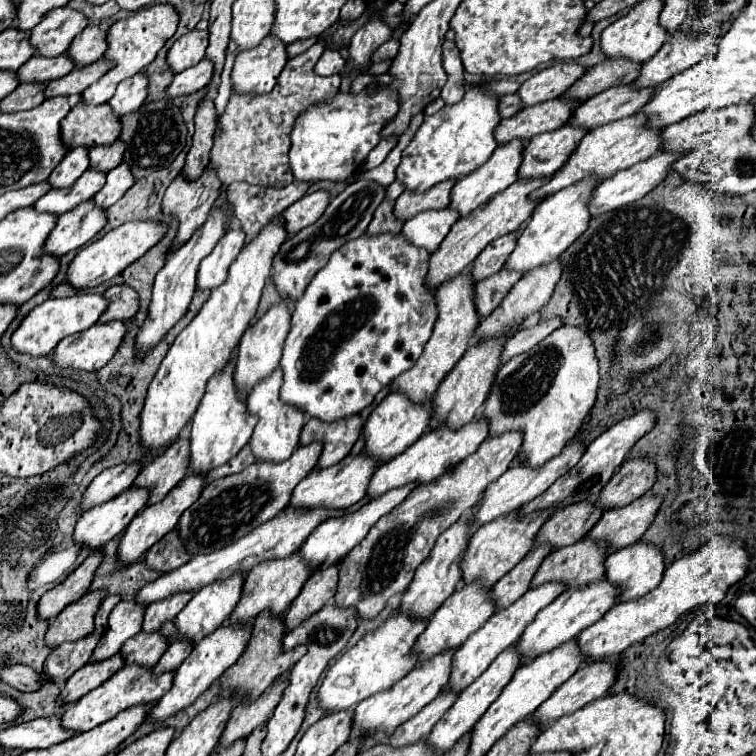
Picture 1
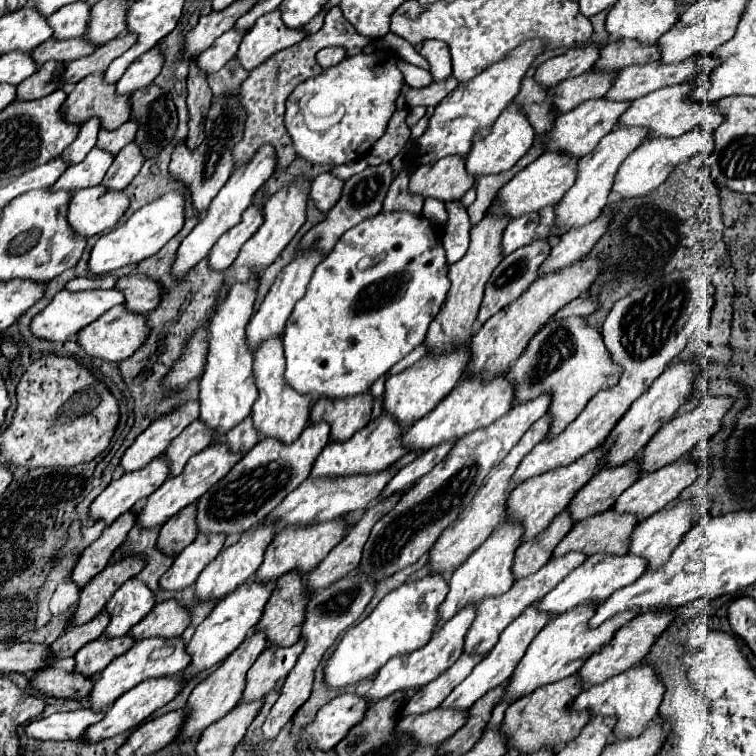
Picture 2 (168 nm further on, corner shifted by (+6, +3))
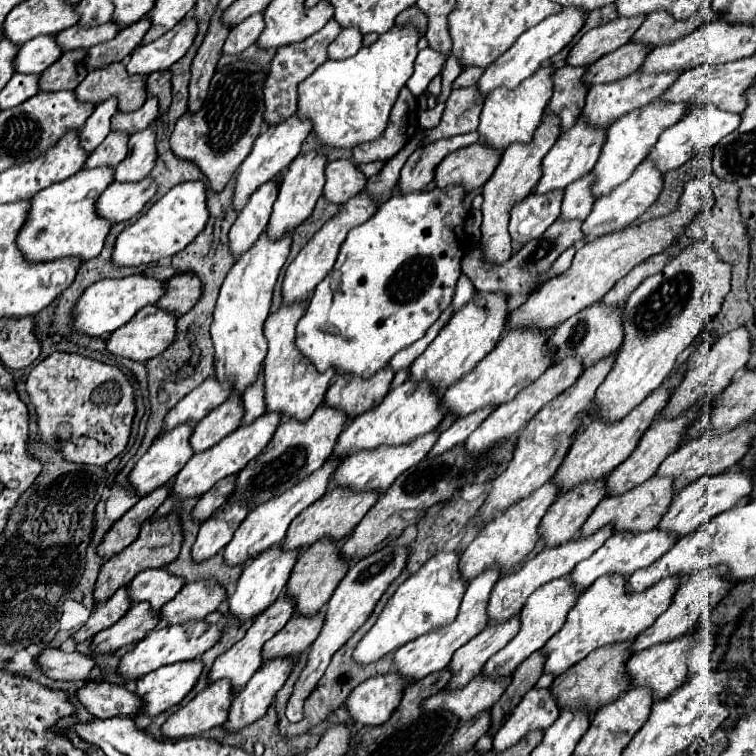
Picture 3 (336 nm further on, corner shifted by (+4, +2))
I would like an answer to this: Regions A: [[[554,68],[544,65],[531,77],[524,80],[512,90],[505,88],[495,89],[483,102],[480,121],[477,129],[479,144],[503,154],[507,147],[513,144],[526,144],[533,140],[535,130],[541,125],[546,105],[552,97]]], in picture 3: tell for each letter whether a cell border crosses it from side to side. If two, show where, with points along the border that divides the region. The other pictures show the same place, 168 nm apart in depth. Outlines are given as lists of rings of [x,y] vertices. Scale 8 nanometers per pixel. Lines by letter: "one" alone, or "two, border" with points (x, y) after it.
A: one

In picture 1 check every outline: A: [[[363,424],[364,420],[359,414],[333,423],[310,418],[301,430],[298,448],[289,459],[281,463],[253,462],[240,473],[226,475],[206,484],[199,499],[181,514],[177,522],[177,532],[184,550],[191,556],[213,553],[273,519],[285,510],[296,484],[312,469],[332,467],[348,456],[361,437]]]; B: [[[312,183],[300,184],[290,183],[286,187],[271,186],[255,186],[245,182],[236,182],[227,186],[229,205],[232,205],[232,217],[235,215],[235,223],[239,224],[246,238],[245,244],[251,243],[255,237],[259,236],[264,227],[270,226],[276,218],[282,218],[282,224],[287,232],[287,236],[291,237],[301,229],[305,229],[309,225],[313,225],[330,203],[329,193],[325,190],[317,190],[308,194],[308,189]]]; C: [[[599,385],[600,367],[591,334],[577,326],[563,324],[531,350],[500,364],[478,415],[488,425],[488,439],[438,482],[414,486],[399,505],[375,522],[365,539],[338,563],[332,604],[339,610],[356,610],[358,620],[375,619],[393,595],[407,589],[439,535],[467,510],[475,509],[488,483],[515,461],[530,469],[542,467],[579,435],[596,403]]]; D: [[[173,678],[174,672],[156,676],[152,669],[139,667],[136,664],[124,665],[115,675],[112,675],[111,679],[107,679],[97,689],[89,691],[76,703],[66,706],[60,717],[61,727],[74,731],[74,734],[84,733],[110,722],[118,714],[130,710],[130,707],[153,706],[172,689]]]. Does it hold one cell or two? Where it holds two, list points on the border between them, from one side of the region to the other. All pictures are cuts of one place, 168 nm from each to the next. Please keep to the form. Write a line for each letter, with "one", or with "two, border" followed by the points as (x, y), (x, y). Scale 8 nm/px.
A: two, border (298, 446), (305, 446), (314, 441), (318, 441), (321, 444), (320, 455), (314, 467)
B: two, border (307, 194), (293, 202), (281, 216)
C: two, border (488, 438), (510, 430), (517, 430), (522, 437), (517, 460)
D: one

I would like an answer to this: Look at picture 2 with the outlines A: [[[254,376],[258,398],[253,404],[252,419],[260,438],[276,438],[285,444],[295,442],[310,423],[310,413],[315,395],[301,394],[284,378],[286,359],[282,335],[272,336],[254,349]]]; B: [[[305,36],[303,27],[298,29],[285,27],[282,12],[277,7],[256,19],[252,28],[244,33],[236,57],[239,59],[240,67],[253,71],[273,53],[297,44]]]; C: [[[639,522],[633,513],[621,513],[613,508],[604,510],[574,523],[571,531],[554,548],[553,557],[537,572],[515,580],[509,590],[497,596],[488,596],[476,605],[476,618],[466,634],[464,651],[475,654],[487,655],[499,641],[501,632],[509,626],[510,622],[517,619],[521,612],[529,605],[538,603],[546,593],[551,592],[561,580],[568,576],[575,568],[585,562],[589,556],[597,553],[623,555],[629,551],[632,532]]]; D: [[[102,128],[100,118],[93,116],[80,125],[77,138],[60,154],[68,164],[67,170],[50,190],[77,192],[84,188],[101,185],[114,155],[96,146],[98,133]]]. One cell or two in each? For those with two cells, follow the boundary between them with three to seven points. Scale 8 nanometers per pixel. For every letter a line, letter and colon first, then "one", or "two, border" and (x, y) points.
A: one
B: one
C: two, border (554, 556), (572, 550), (581, 550), (588, 556)
D: two, border (95, 145), (80, 161), (68, 167)

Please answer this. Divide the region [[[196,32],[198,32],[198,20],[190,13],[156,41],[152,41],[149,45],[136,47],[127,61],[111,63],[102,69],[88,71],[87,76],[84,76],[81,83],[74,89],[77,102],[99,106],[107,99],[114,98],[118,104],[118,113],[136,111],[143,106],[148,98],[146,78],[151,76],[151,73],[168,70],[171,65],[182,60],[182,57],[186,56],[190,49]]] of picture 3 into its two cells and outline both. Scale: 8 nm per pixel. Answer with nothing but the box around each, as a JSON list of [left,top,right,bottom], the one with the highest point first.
[[125,13,198,78],[74,62,148,113]]

